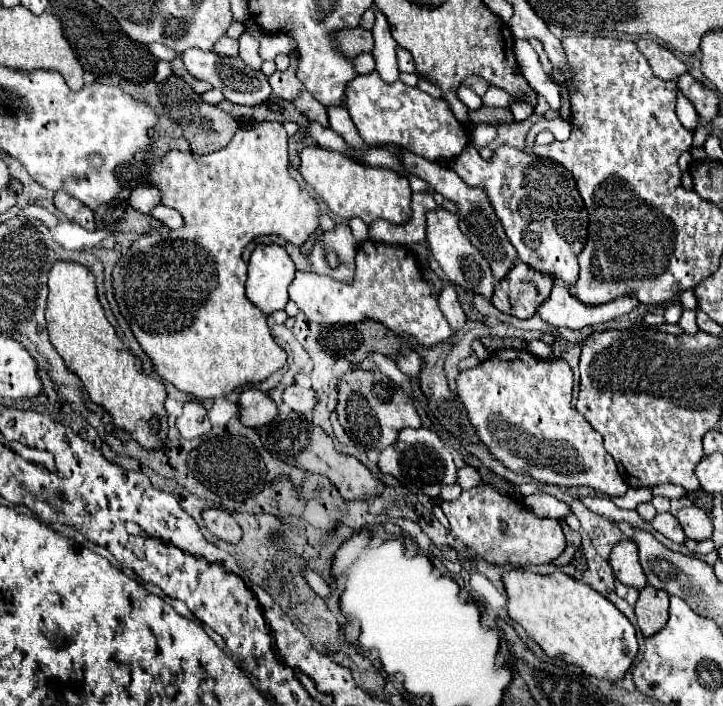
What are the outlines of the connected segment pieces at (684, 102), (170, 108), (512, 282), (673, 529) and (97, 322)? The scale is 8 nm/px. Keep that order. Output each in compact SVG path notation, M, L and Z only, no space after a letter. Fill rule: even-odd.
M678 94L678 104L676 104L676 114L682 122L684 128L690 128L694 130L696 128L696 122L698 122L698 114L692 106L692 102L688 102L688 98L684 98L682 94Z
M170 76L168 80L158 84L158 96L164 106L164 114L182 128L184 138L190 142L190 150L196 154L210 154L220 148L224 148L230 140L232 134L236 134L238 124L232 116L222 112L218 106L206 104L182 78Z
M518 262L510 274L496 286L492 304L510 316L532 318L538 306L550 296L554 278L550 274L540 274L528 264Z
M656 514L656 518L652 520L652 528L678 544L682 544L686 540L682 526L678 524L678 520L672 514Z
M56 262L48 274L48 290L46 328L50 344L64 358L68 370L82 378L90 400L100 404L118 428L128 432L146 450L162 448L168 440L164 384L144 376L140 360L116 336L96 298L92 272L74 262Z

